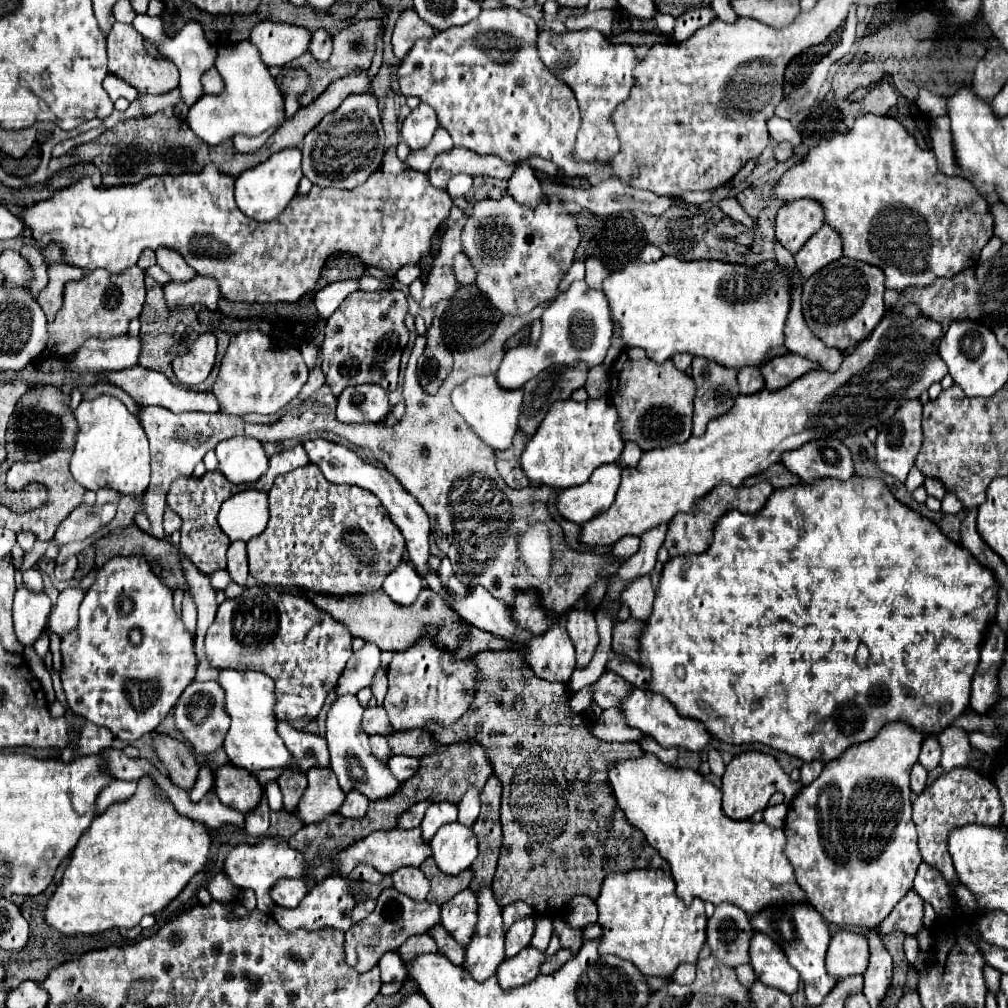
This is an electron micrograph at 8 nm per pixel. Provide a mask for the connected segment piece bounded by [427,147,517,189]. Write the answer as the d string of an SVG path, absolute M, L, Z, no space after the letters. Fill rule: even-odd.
M453 147L449 151L439 153L431 169L427 171L431 185L437 189L445 189L447 181L451 175L457 173L467 173L467 175L489 175L497 179L509 179L513 175L517 165L507 165L499 157L489 157L489 155L477 155L465 147Z

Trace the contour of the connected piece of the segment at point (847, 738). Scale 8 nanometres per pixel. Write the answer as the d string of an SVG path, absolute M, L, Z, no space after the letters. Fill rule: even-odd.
M819 479L815 483L799 483L775 491L755 515L741 511L725 513L715 523L713 541L705 553L679 555L665 563L655 591L653 611L645 619L639 635L639 667L651 671L651 691L667 697L683 717L701 721L711 737L733 745L763 743L807 763L827 763L837 759L847 747L873 739L889 721L907 721L923 733L937 735L951 725L953 719L961 717L969 705L971 677L979 661L985 631L995 621L995 609L997 581L993 571L979 565L965 549L949 541L935 523L893 499L881 479ZM861 643L865 643L871 653L865 667L859 667L855 661L855 651Z

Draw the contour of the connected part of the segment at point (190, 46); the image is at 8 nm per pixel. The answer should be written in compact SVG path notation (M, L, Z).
M137 15L135 21L133 21L133 27L149 41L153 41L159 51L163 53L163 57L167 57L169 61L173 61L179 69L179 91L181 91L181 99L187 107L191 107L201 95L203 95L203 85L201 85L201 75L213 67L215 63L215 55L217 55L217 49L211 49L207 39L205 39L205 33L201 29L199 23L195 21L189 21L183 25L181 31L177 31L173 37L167 33L165 29L165 23L161 17L149 17L149 15Z

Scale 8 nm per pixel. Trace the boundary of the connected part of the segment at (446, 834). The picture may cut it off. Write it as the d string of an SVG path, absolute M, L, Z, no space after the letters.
M461 823L443 825L431 839L433 859L447 875L457 875L469 869L477 859L477 845L479 841L475 833Z

